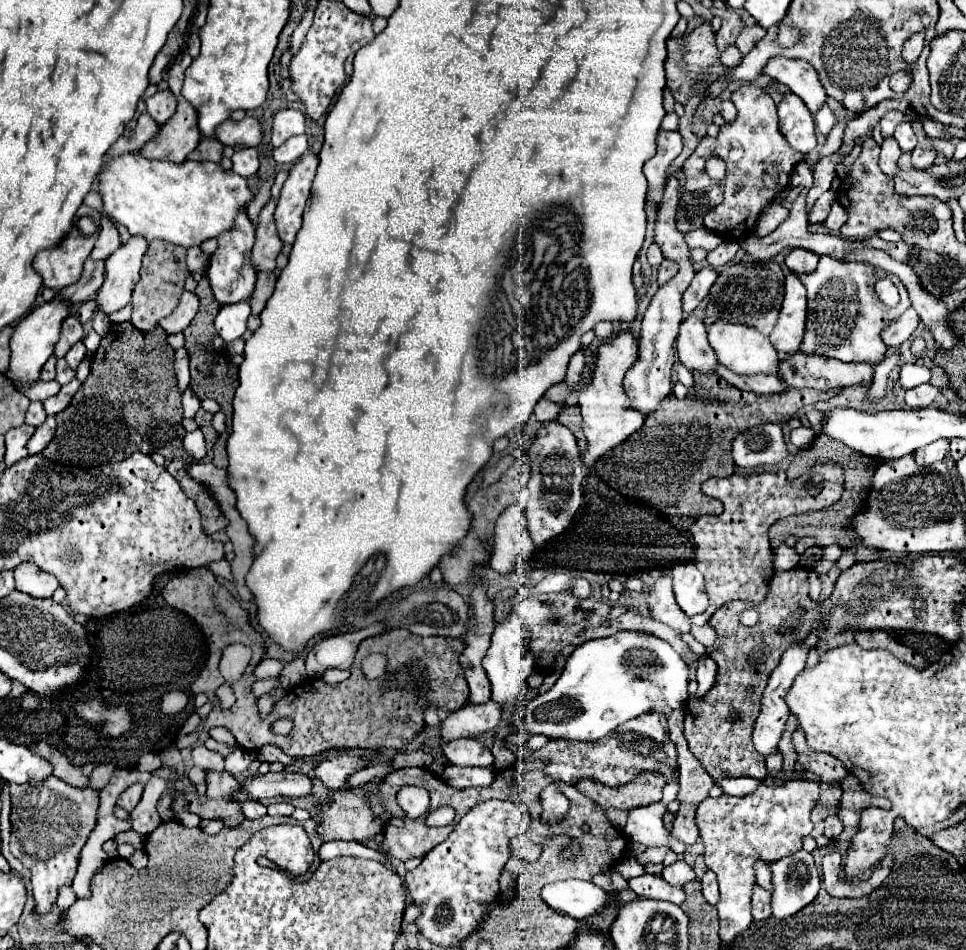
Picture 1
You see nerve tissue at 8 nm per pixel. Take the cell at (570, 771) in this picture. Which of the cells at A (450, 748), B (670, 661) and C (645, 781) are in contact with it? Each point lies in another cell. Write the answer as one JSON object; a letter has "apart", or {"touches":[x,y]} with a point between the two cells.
{"A":"apart","B":{"touches":[618,726]},"C":{"touches":[626,782]}}

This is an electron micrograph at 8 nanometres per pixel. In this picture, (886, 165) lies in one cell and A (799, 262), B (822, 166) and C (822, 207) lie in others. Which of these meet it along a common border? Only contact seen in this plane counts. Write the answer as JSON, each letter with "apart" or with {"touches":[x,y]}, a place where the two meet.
{"A":"apart","B":"apart","C":"apart"}

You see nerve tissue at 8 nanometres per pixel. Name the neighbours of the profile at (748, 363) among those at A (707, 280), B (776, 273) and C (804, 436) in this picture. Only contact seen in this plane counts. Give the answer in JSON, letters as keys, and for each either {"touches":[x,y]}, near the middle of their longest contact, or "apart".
{"A":"apart","B":{"touches":[743,324]},"C":"apart"}

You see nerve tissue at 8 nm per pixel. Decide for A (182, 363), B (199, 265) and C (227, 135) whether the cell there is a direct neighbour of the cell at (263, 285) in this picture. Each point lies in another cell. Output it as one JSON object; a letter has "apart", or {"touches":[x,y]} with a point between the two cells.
{"A":"apart","B":"apart","C":"apart"}

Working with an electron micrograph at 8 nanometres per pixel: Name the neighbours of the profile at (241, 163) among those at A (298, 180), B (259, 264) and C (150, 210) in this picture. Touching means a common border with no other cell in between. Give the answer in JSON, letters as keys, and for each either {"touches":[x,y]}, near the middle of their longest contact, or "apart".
{"A":"apart","B":"apart","C":{"touches":[238,174]}}

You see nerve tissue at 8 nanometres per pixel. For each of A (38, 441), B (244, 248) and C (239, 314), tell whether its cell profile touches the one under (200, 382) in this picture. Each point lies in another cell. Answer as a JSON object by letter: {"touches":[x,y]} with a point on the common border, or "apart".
{"A":"apart","B":{"touches":[212,290]},"C":{"touches":[214,320]}}

